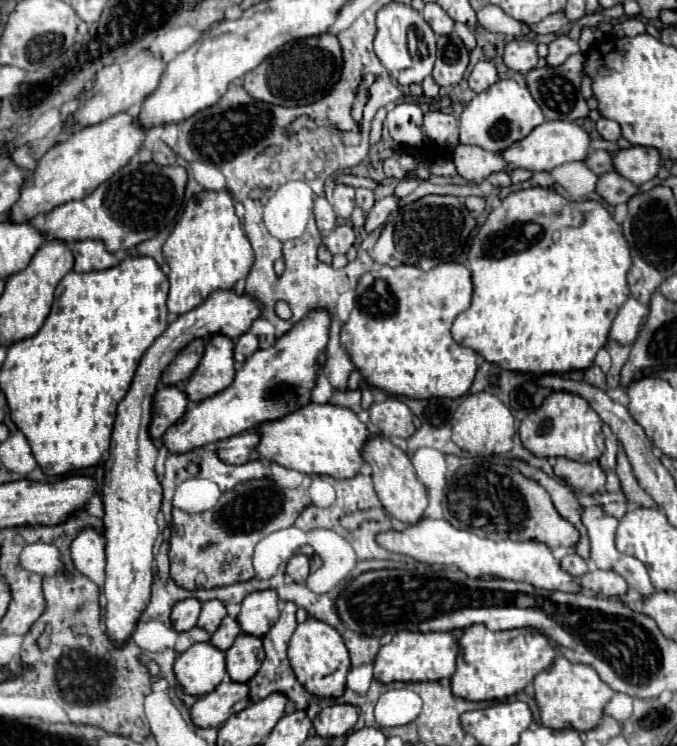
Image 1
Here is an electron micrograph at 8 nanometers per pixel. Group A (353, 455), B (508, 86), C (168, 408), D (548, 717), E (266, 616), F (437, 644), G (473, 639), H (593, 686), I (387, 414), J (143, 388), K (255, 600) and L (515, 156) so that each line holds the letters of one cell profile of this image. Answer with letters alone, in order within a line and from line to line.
A
B
C
D H
E K
F
G
I
J
L

